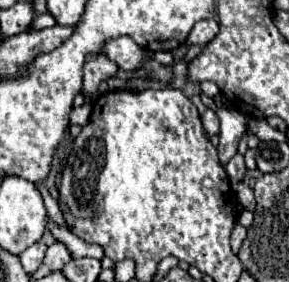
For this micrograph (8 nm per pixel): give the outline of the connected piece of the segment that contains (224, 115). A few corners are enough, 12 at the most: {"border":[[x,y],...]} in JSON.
{"border":[[231,109],[215,113],[221,121],[219,163],[237,155],[247,131],[247,115]]}

